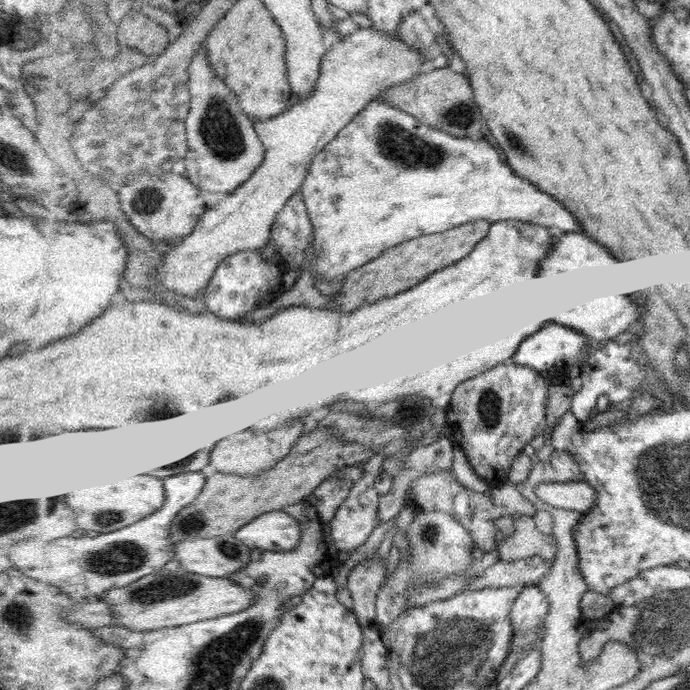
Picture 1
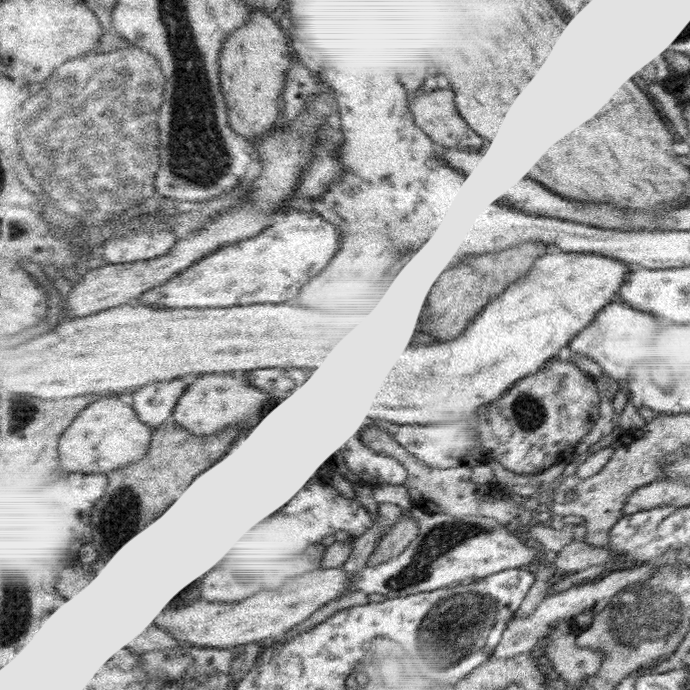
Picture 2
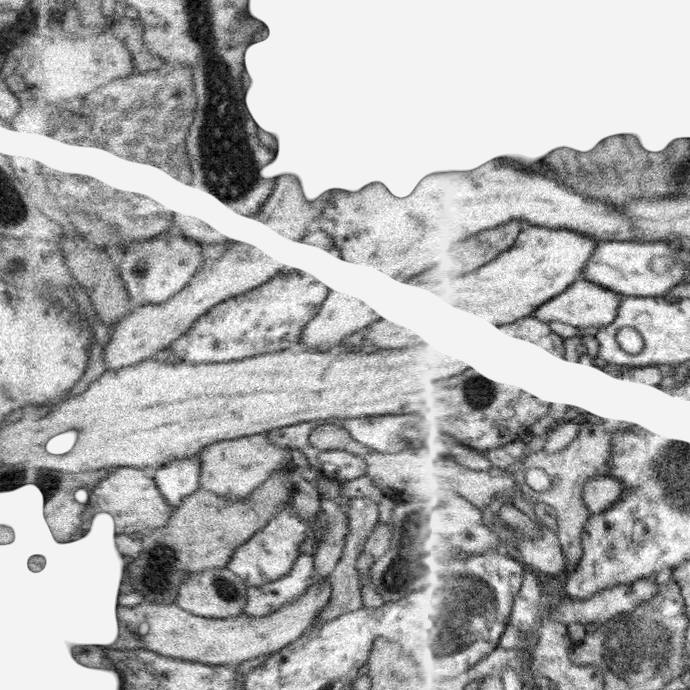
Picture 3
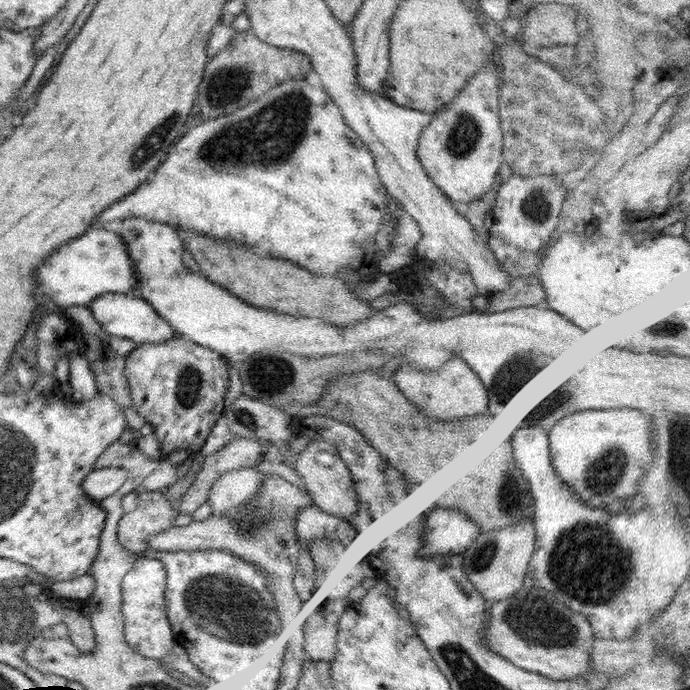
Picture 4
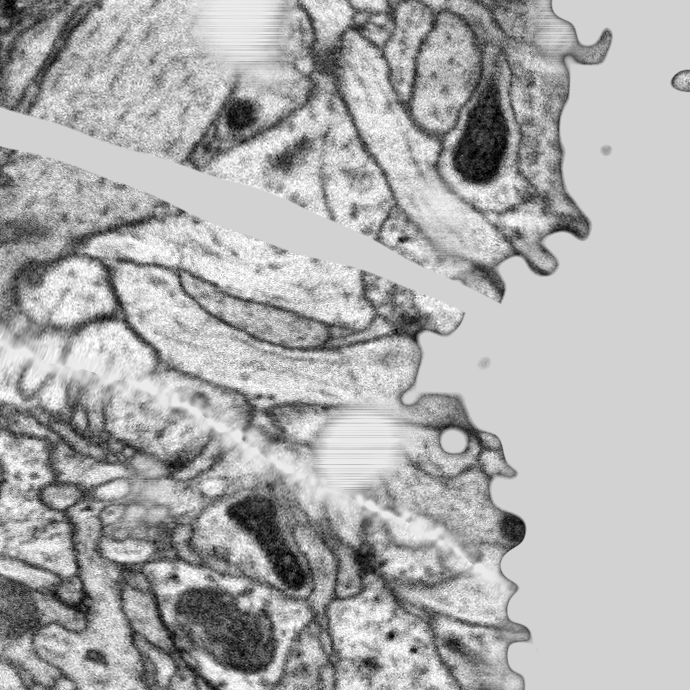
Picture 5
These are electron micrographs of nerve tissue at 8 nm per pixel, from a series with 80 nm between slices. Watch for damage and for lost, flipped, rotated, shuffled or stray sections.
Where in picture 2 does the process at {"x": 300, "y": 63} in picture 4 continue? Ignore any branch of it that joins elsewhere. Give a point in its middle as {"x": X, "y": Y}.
{"x": 436, "y": 114}

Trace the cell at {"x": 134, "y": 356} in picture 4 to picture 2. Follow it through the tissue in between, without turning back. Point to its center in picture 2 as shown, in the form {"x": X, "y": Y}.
{"x": 539, "y": 428}

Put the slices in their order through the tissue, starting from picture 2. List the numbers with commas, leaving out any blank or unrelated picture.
2, 3, 5, 1, 4

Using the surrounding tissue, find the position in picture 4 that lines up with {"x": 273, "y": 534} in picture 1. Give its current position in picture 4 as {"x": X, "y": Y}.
{"x": 437, "y": 537}

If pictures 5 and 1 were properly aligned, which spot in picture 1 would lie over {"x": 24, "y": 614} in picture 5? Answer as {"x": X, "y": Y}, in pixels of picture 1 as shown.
{"x": 643, "y": 633}

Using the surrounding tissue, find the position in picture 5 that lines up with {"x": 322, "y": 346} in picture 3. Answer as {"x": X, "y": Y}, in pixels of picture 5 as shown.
{"x": 356, "y": 337}

